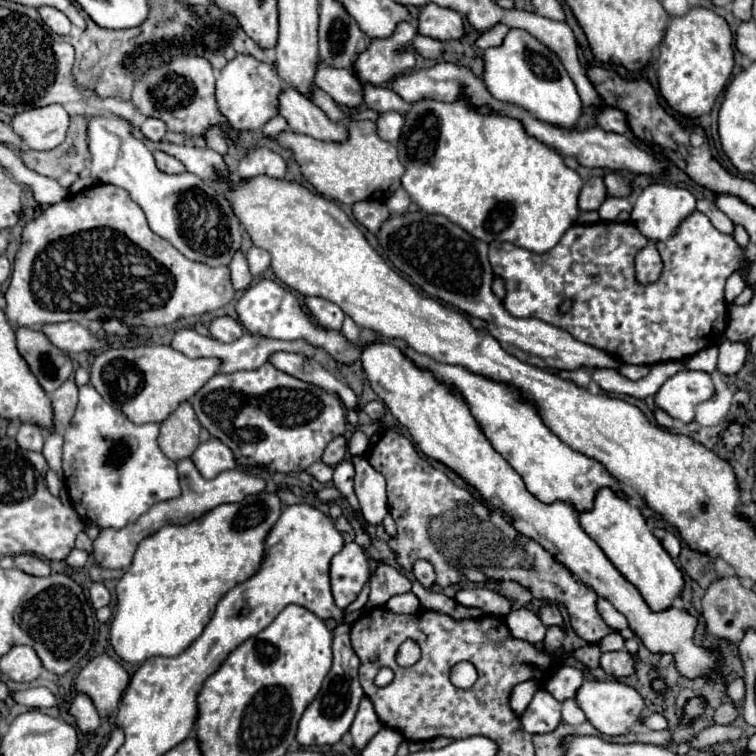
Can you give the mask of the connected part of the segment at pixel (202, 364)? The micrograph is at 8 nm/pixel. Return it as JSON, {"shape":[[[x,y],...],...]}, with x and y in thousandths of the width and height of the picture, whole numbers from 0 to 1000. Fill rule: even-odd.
{"shape":[[[184,456],[184,459],[147,459],[126,472],[120,483],[120,509],[131,517],[131,522],[152,541],[163,544],[176,560],[213,560],[237,538],[237,533],[250,530],[282,496],[290,493],[292,475],[284,472],[263,472],[250,475],[242,467],[231,464],[224,456]]]}

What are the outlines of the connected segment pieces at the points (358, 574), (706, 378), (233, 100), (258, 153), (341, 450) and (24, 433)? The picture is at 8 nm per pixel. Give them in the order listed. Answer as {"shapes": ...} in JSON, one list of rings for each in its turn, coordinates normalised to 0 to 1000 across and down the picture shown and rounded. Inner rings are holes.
{"shapes":[[[[467,716],[438,739],[438,782],[448,806],[470,795],[472,784],[488,766],[488,745],[480,726]]],[[[898,491],[866,522],[866,536],[890,554],[914,560],[919,538],[943,522],[940,496],[933,491]]],[[[316,73],[290,94],[287,139],[308,171],[345,171],[356,155],[366,152],[366,123],[372,118],[374,107],[366,102],[361,86],[345,83],[329,73]]],[[[337,194],[332,197],[324,210],[316,213],[316,234],[337,234],[337,231],[356,231],[372,237],[380,226],[377,210],[358,200],[356,194]]],[[[448,575],[448,581],[440,581],[433,589],[433,594],[427,597],[425,610],[433,612],[433,615],[446,615],[446,612],[451,612],[456,607],[456,599],[459,599],[459,583],[456,583],[454,575]]],[[[30,560],[25,565],[25,573],[22,573],[22,586],[25,591],[36,594],[36,597],[57,597],[57,581],[60,581],[60,573],[54,565],[49,562],[38,562],[38,560]]]]}

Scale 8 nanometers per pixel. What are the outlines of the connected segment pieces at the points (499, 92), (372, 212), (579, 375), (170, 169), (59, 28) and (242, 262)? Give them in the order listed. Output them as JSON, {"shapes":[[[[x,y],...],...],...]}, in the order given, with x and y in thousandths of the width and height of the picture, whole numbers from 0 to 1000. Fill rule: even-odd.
{"shapes":[[[[673,38],[660,62],[639,67],[639,107],[655,131],[681,136],[721,163],[755,171],[766,160],[769,131],[742,78],[694,38]]],[[[475,266],[475,269],[467,269],[467,284],[483,303],[496,308],[504,300],[504,295],[517,282],[515,282],[509,269],[501,269],[501,266]]],[[[761,488],[761,491],[739,491],[737,493],[742,501],[755,501],[766,512],[776,512],[782,507],[782,493],[776,488]]],[[[205,200],[202,205],[205,205],[205,213],[208,213],[208,221],[210,221],[216,229],[226,229],[226,231],[229,231],[229,229],[242,229],[242,226],[245,226],[242,216],[234,213],[231,208],[226,208],[226,205],[216,202],[216,200]]],[[[52,9],[52,20],[57,30],[73,44],[73,46],[91,46],[94,41],[94,28],[75,12],[70,9]]],[[[319,332],[311,335],[311,340],[303,351],[303,358],[306,358],[306,374],[308,374],[311,385],[324,385],[335,374],[335,366],[332,366],[329,353],[327,353],[327,343]]]]}

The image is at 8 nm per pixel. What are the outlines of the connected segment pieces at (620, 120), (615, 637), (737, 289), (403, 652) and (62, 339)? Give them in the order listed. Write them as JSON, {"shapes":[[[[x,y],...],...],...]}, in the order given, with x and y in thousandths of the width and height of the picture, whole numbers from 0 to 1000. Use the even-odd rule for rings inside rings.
{"shapes":[[[[798,142],[798,147],[792,147],[792,152],[787,152],[787,163],[800,171],[800,173],[811,173],[811,176],[829,176],[829,157],[827,149],[813,144],[813,142]]],[[[808,835],[790,853],[792,853],[795,861],[821,861],[827,856],[827,848],[824,848],[824,843],[821,843],[819,835]]],[[[972,358],[972,364],[967,364],[967,369],[962,369],[962,380],[959,380],[959,396],[962,401],[970,401],[970,396],[985,382],[985,372],[983,364],[978,364],[978,358]]],[[[538,845],[525,861],[524,876],[526,880],[538,882],[538,880],[552,877],[552,874],[554,874],[554,866],[557,866],[557,861],[554,861],[552,849],[545,845]]],[[[65,427],[57,430],[54,438],[67,448],[73,459],[78,459],[86,467],[123,464],[142,456],[142,448],[128,448],[115,438],[115,433],[104,427]]]]}

